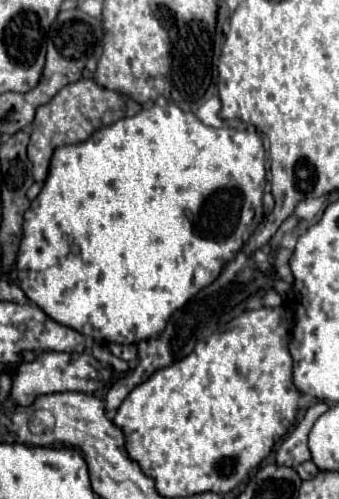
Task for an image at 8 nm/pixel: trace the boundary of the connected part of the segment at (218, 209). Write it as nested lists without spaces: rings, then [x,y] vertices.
[[[175,104],[153,106],[149,110],[141,110],[139,114],[131,118],[123,118],[107,128],[101,128],[89,140],[81,144],[73,144],[73,146],[63,146],[57,150],[57,154],[53,154],[49,178],[43,190],[39,192],[39,196],[31,202],[31,208],[25,212],[23,240],[21,240],[21,248],[17,254],[19,286],[23,288],[23,292],[33,304],[37,304],[43,312],[47,312],[47,316],[51,316],[51,320],[63,326],[75,328],[79,334],[89,336],[99,344],[111,344],[111,342],[133,344],[139,340],[157,338],[159,332],[165,330],[169,316],[177,308],[181,308],[191,296],[195,296],[195,292],[211,284],[223,272],[223,268],[237,256],[243,244],[243,232],[247,232],[249,236],[249,232],[255,230],[255,226],[263,220],[263,190],[261,190],[263,186],[265,186],[265,150],[263,150],[263,142],[257,132],[249,132],[249,130],[235,132],[229,128],[221,128],[221,130],[209,128],[203,122],[199,122],[193,112],[187,114],[179,110]]]

